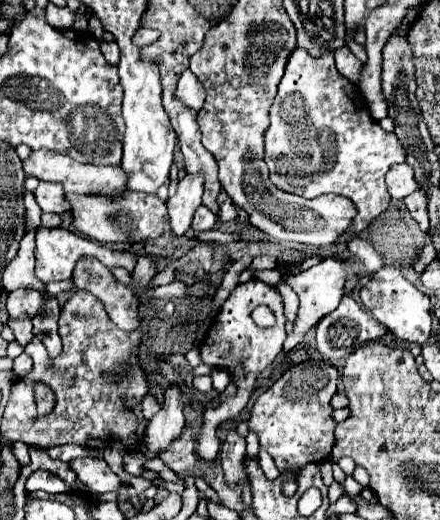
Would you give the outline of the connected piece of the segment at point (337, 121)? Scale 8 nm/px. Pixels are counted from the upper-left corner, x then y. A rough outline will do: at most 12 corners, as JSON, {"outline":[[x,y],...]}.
{"outline":[[297,48],[265,134],[271,182],[349,198],[353,236],[407,150],[361,90]]}

